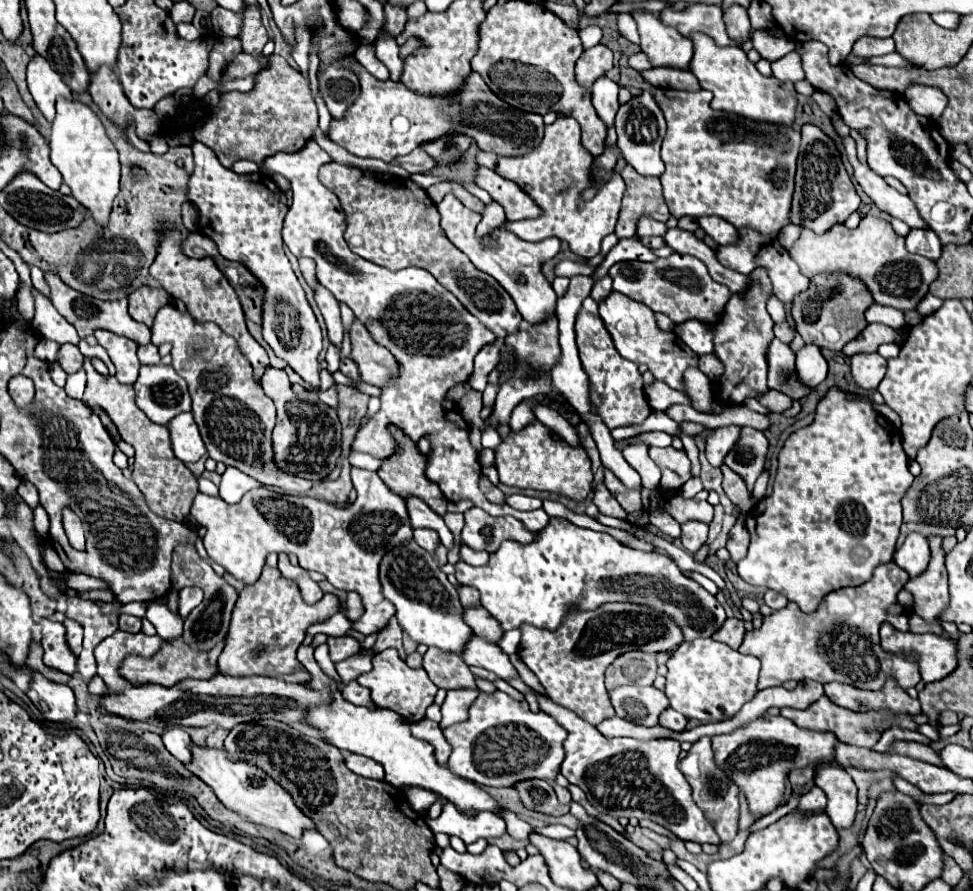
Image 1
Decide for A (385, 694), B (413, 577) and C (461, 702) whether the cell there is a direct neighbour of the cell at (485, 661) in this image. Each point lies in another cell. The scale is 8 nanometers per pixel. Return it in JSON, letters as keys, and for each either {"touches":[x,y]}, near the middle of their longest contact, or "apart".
{"A":"apart","B":{"touches":[465,643]},"C":"apart"}

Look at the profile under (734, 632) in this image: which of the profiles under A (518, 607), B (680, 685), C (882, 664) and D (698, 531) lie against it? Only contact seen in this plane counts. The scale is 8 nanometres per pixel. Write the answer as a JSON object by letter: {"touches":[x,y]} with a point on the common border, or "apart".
{"A":{"touches":[718,628]},"B":{"touches":[724,643]},"C":{"touches":[741,641]},"D":"apart"}

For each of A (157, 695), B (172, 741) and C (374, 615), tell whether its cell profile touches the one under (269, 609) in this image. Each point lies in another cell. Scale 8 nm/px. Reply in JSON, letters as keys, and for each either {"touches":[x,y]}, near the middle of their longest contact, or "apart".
{"A":{"touches":[250,675]},"B":"apart","C":{"touches":[258,578]}}

